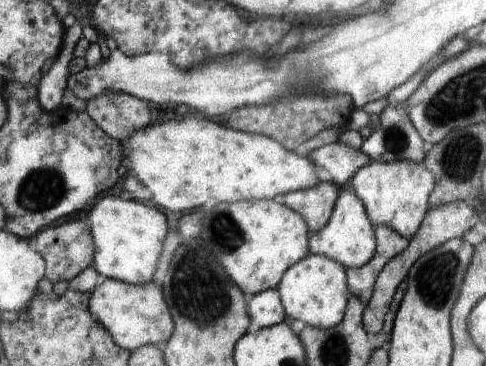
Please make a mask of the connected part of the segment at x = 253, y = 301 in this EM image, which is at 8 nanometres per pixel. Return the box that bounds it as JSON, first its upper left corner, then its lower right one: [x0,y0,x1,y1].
[246,289,288,333]

